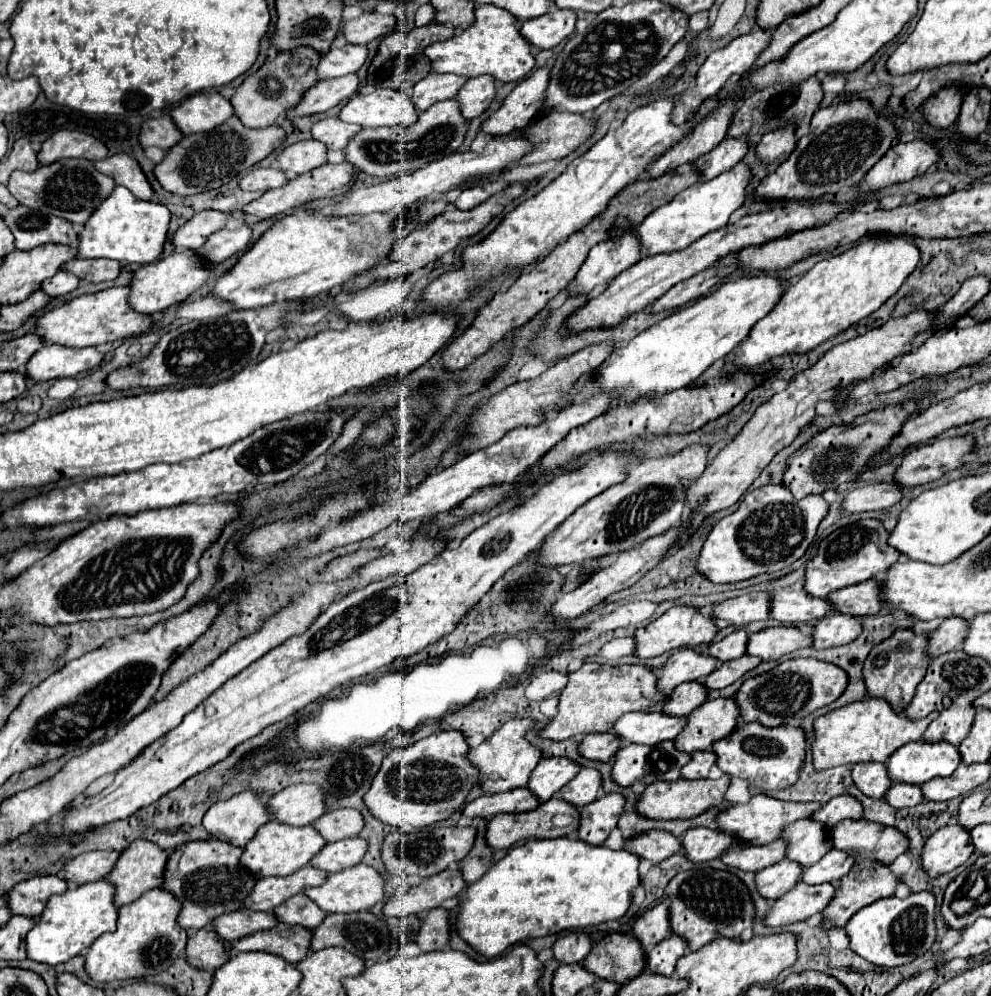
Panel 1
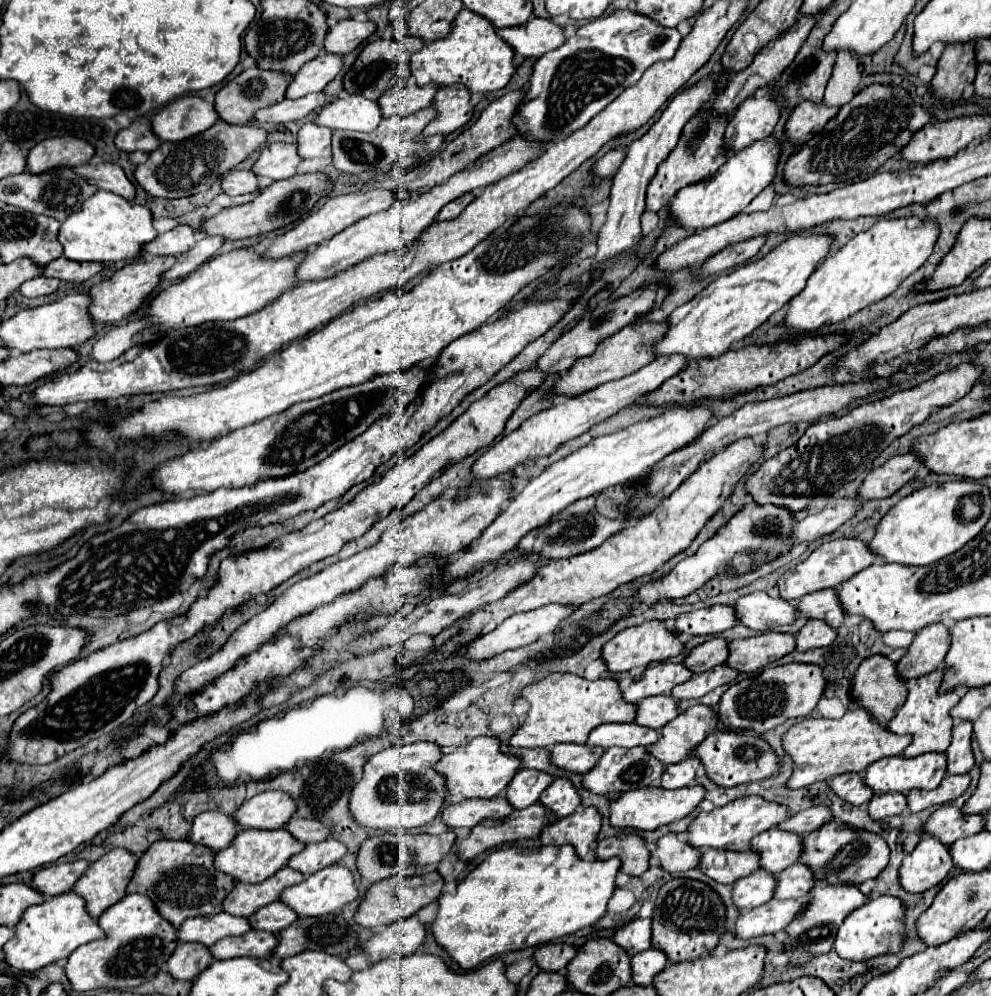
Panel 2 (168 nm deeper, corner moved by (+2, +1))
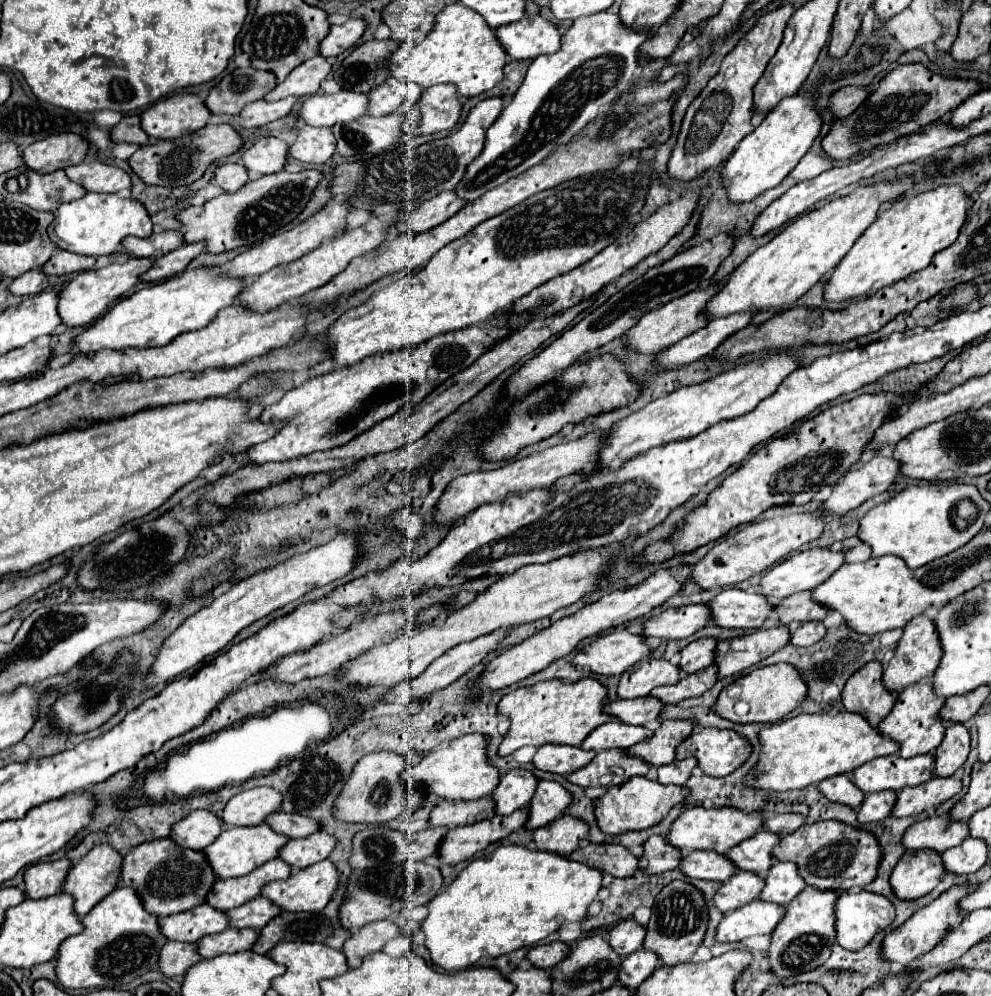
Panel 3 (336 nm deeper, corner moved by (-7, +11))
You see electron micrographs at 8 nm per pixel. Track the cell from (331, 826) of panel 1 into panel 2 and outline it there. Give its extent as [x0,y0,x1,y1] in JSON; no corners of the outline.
[285,820,331,844]

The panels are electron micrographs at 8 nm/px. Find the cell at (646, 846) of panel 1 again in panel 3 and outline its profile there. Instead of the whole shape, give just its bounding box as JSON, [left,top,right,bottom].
[570,842,638,878]

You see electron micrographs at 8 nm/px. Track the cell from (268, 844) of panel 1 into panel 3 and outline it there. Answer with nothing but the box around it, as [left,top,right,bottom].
[206,824,290,880]

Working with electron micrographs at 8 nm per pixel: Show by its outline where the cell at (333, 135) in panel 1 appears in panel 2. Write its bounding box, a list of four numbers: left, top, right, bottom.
[297,122,333,160]

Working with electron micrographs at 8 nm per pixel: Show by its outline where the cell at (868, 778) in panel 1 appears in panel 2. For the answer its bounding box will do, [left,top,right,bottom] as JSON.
[829,774,873,806]

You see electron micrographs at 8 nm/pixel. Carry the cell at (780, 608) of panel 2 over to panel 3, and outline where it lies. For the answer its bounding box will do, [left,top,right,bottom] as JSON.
[710,588,776,628]

